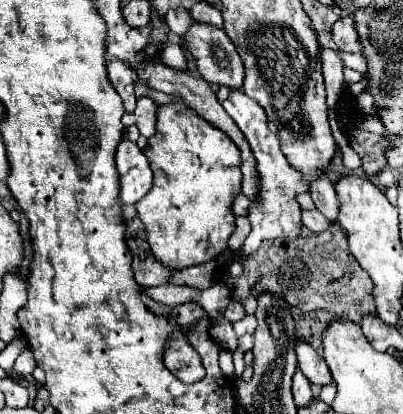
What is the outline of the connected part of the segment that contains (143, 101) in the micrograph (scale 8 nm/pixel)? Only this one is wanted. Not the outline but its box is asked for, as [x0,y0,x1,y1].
[135,97,157,137]

